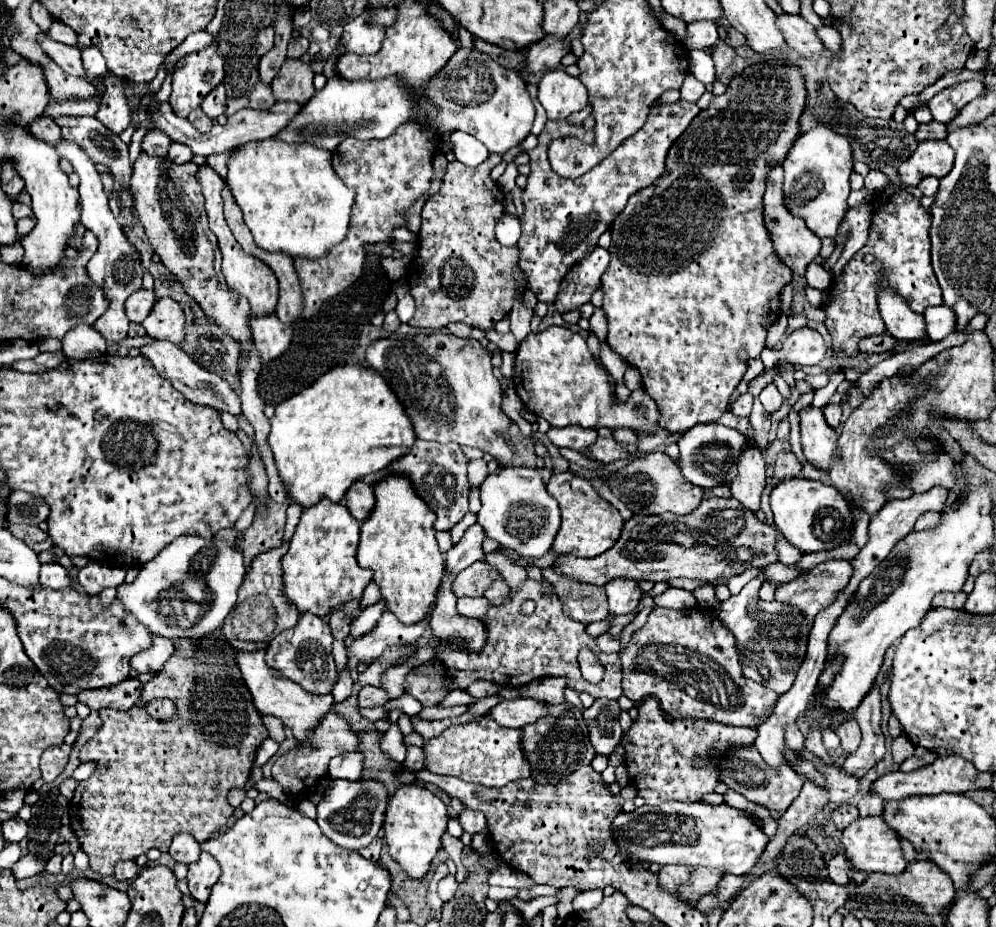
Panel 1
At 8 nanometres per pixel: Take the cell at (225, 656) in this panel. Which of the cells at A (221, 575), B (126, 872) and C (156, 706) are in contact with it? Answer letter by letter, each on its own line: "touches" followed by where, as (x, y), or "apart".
A: touches (208, 632)
B: touches (120, 860)
C: touches (157, 699)

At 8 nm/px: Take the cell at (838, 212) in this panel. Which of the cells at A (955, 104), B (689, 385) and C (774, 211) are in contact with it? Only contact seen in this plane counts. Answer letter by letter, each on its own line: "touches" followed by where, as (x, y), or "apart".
A: apart
B: touches (790, 148)
C: touches (790, 211)

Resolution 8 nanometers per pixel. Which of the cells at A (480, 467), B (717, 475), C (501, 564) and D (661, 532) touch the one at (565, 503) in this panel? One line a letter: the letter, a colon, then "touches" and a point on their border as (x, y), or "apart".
A: apart
B: apart
C: apart
D: touches (599, 553)

